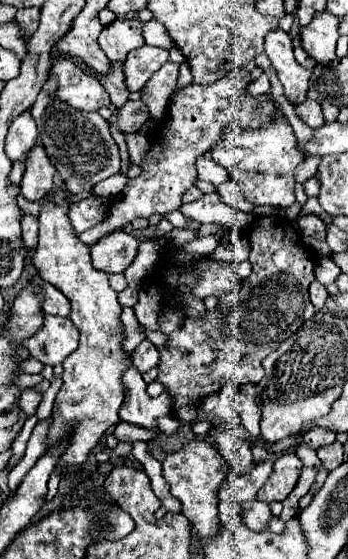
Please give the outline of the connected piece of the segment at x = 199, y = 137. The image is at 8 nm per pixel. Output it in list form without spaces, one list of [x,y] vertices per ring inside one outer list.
[[[236,69],[234,73],[228,73],[220,81],[212,85],[188,85],[186,89],[180,89],[172,95],[170,107],[168,107],[168,121],[166,121],[166,137],[156,137],[152,149],[146,153],[142,161],[144,173],[136,179],[130,179],[124,191],[112,201],[110,205],[110,217],[102,221],[100,225],[92,227],[90,231],[84,231],[80,239],[86,245],[96,243],[102,235],[120,229],[122,225],[130,223],[134,217],[150,217],[152,213],[170,213],[182,205],[182,193],[194,185],[196,181],[196,157],[206,155],[222,137],[222,129],[230,123],[236,129],[264,125],[268,117],[274,111],[274,101],[266,95],[250,97],[244,95],[244,89],[250,83],[250,73],[246,69]]]

